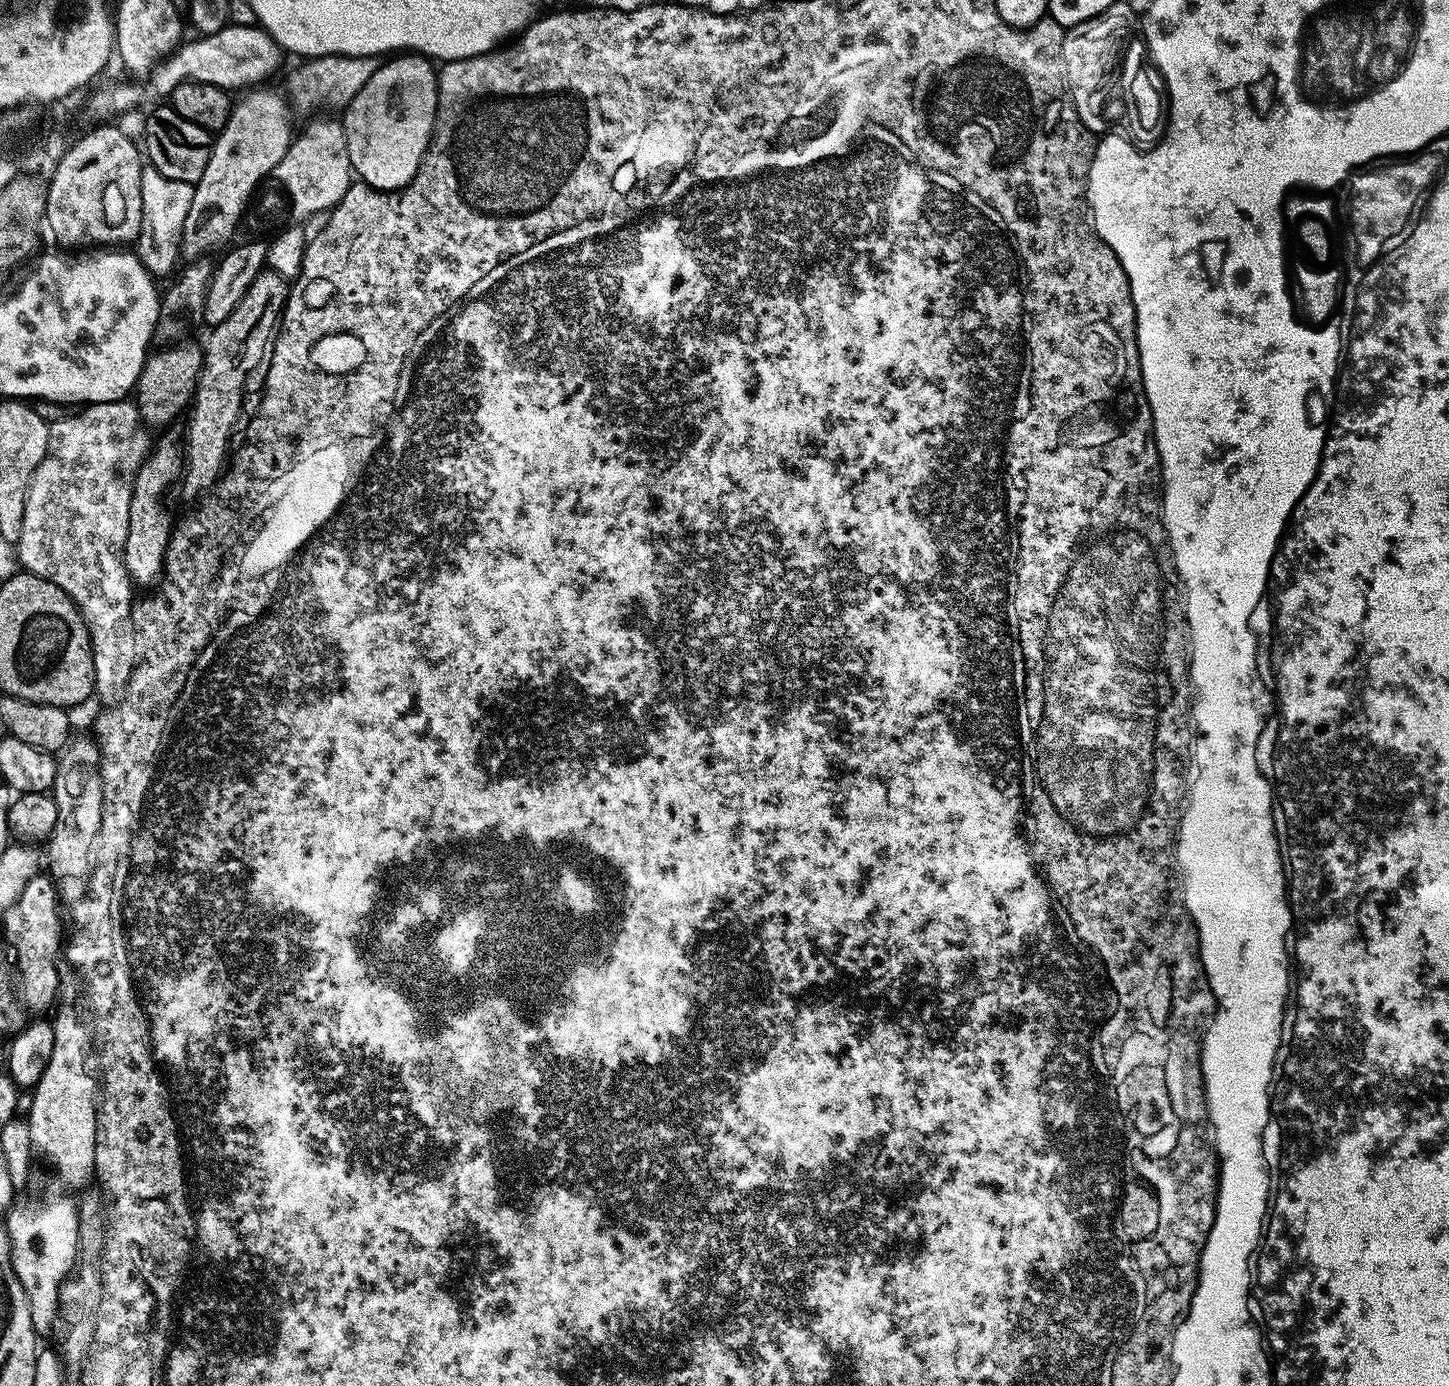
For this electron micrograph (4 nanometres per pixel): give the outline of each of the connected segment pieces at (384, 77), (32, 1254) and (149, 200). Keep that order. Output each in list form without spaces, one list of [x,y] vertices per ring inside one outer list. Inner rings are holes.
[[[393,55],[376,67],[366,86],[362,86],[343,109],[342,123],[352,171],[363,183],[379,192],[407,187],[415,178],[428,143],[432,141],[438,110],[438,72],[432,67],[433,61],[427,56]]]
[[[68,1196],[22,1200],[13,1203],[6,1213],[8,1237],[12,1243],[12,1265],[22,1288],[26,1290],[30,1318],[36,1331],[44,1334],[58,1320],[59,1287],[76,1268],[76,1251],[80,1248],[80,1216],[76,1213],[75,1202]]]
[[[145,166],[142,170],[142,226],[140,235],[134,241],[134,251],[153,277],[161,278],[181,263],[186,214],[190,214],[193,198],[193,185],[174,182],[174,178],[166,178],[151,166]]]

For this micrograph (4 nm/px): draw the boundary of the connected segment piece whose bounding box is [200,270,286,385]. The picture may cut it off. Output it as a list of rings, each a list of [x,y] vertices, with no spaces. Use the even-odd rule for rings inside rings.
[[[262,270],[254,278],[254,282],[246,290],[242,302],[229,314],[226,319],[211,329],[208,336],[208,344],[203,345],[204,367],[200,373],[204,375],[204,384],[245,384],[249,383],[248,375],[255,370],[265,359],[266,353],[270,348],[270,341],[278,328],[278,317],[286,303],[286,282],[271,270]]]

